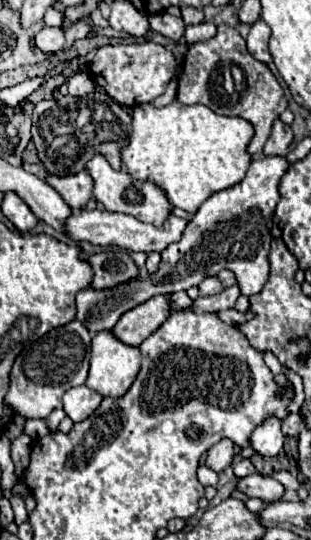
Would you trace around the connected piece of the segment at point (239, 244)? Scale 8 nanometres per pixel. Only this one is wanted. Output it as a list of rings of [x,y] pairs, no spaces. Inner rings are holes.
[[[257,158],[251,162],[247,176],[221,192],[207,198],[193,220],[187,224],[183,238],[161,252],[161,264],[149,276],[137,276],[123,284],[105,290],[85,288],[77,294],[77,320],[91,332],[113,330],[119,318],[131,308],[147,302],[159,294],[173,294],[199,286],[207,276],[215,276],[221,268],[229,268],[243,290],[243,296],[257,294],[269,278],[269,242],[271,242],[271,218],[279,202],[277,180],[283,178],[289,164],[285,158]]]

